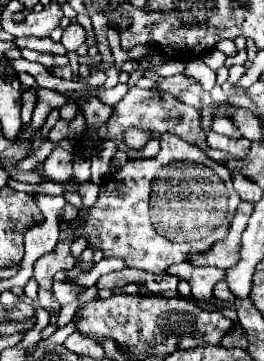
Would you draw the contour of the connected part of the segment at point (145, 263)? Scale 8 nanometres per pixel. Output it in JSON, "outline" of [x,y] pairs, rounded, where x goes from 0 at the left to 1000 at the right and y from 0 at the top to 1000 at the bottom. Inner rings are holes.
{"outline":[[[697,391],[689,413],[659,413],[659,429],[485,446],[485,457],[417,485],[417,501],[394,518],[402,535],[371,540],[364,568],[318,612],[265,623],[227,618],[220,679],[201,701],[152,712],[129,734],[129,773],[152,789],[144,839],[205,873],[227,867],[227,839],[197,812],[197,778],[220,751],[288,740],[288,717],[265,695],[288,662],[341,662],[333,684],[379,690],[394,712],[455,712],[485,740],[614,756],[636,734],[712,717],[712,701],[765,701],[848,662],[909,562],[864,463],[765,435],[750,407]]]}

